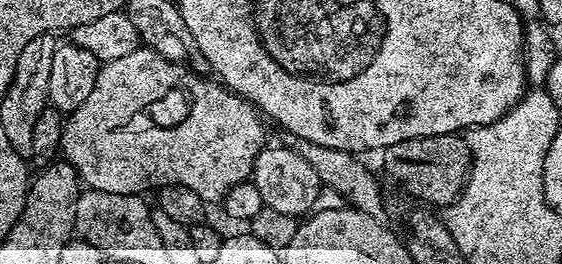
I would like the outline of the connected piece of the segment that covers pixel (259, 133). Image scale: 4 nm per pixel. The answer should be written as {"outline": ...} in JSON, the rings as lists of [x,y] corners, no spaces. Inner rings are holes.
{"outline":[[[149,45],[137,47],[135,53],[127,53],[127,57],[119,57],[115,61],[111,61],[102,66],[95,89],[91,89],[91,97],[87,97],[87,101],[83,101],[83,105],[79,105],[79,109],[68,112],[67,118],[64,120],[64,131],[61,137],[64,161],[70,163],[76,169],[80,182],[84,184],[88,190],[140,196],[142,193],[145,193],[141,191],[147,190],[148,187],[153,187],[152,189],[160,189],[162,187],[176,185],[178,187],[186,187],[195,193],[199,193],[199,197],[206,201],[212,201],[212,199],[221,201],[224,200],[225,194],[227,194],[235,185],[246,182],[246,180],[252,176],[256,157],[267,143],[267,140],[265,140],[265,127],[261,124],[263,119],[257,108],[254,107],[252,103],[242,99],[237,92],[229,90],[228,87],[222,85],[220,82],[214,81],[212,78],[209,78],[210,80],[201,79],[205,77],[198,77],[196,74],[190,73],[188,70],[185,72],[183,68],[185,67],[182,66],[180,62],[173,62],[163,58],[157,50],[154,50],[154,48]],[[178,85],[184,88],[190,99],[189,112],[187,113],[186,120],[179,125],[175,125],[174,128],[160,128],[159,125],[155,125],[155,121],[150,117],[149,107],[153,106],[155,101],[163,98],[166,93],[174,90]]]}

